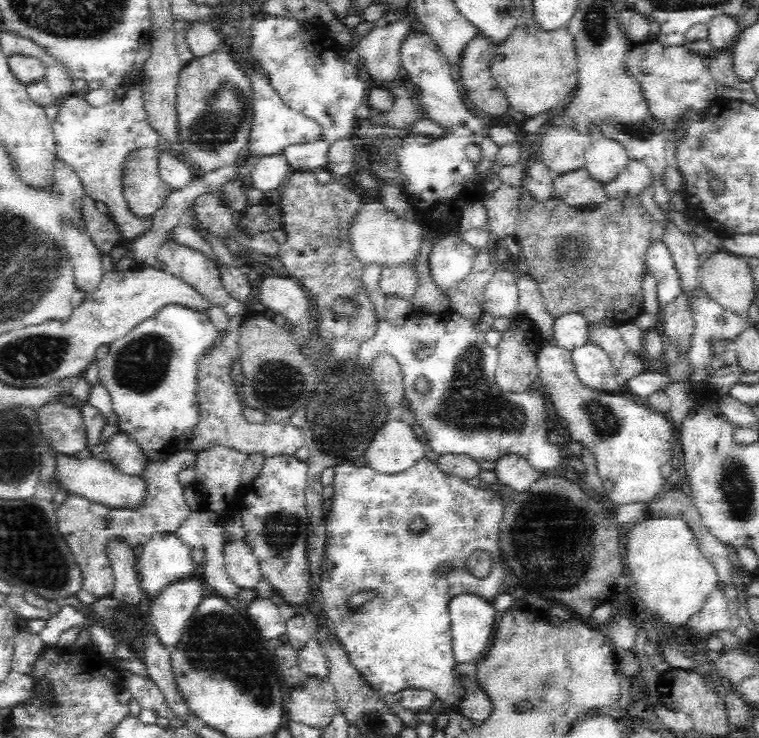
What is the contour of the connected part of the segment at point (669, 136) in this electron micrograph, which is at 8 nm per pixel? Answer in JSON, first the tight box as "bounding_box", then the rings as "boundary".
{"bounding_box":[626,40,718,152],"boundary":[[[648,40],[632,46],[626,56],[626,68],[630,76],[638,82],[642,98],[648,106],[648,114],[654,124],[662,130],[668,144],[668,152],[680,150],[688,136],[690,122],[684,122],[688,110],[710,110],[718,100],[718,84],[710,74],[704,56],[698,56],[684,46],[662,46],[662,40]]]}

